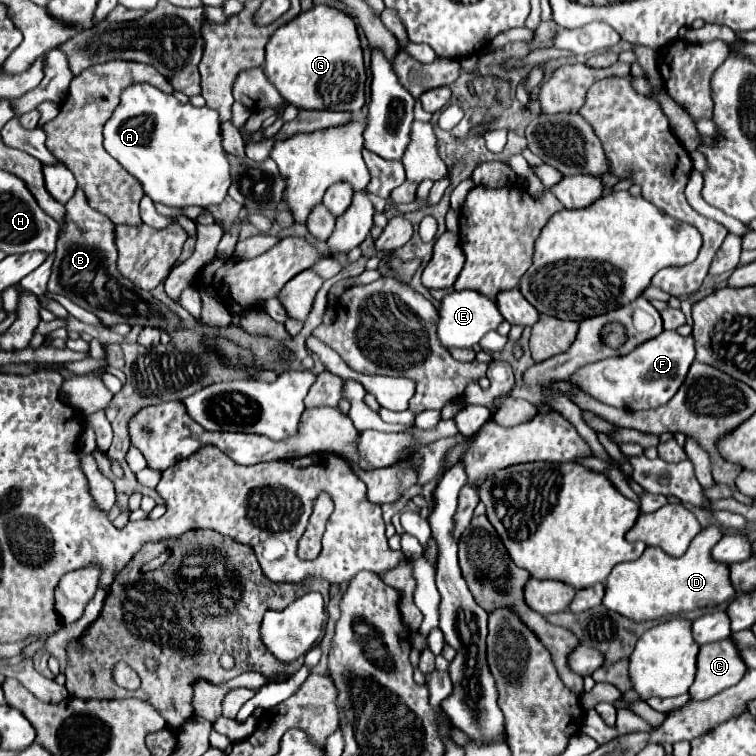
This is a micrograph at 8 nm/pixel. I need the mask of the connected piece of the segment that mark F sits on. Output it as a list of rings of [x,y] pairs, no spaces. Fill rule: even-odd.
[[[662,332],[660,336],[644,342],[626,356],[612,356],[582,366],[570,376],[570,382],[588,396],[616,408],[628,408],[632,412],[664,406],[684,382],[690,364],[694,362],[694,338],[680,336],[678,332]]]

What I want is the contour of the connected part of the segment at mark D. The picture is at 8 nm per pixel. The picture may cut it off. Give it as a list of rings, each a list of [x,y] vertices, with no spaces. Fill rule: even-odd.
[[[708,524],[706,528],[700,530],[700,534],[692,540],[686,554],[680,558],[668,556],[662,548],[648,546],[638,560],[614,566],[614,570],[606,578],[604,604],[610,610],[634,622],[644,622],[662,616],[690,612],[696,608],[714,608],[722,602],[728,602],[736,594],[728,578],[730,566],[716,562],[710,554],[720,538],[722,528],[716,524]]]

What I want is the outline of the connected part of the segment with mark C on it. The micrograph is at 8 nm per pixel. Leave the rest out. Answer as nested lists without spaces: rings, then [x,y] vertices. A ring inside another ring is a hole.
[[[732,638],[700,646],[698,674],[690,686],[690,698],[708,700],[720,690],[738,684],[746,670],[748,668],[740,658],[740,652]]]

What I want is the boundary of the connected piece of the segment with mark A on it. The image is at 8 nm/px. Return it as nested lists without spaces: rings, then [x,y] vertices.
[[[134,84],[122,92],[118,108],[104,126],[104,148],[142,184],[144,194],[158,204],[172,208],[208,208],[222,204],[228,194],[230,162],[222,148],[218,112],[206,106],[194,108],[192,104],[182,104],[172,94],[164,94],[150,84]]]

